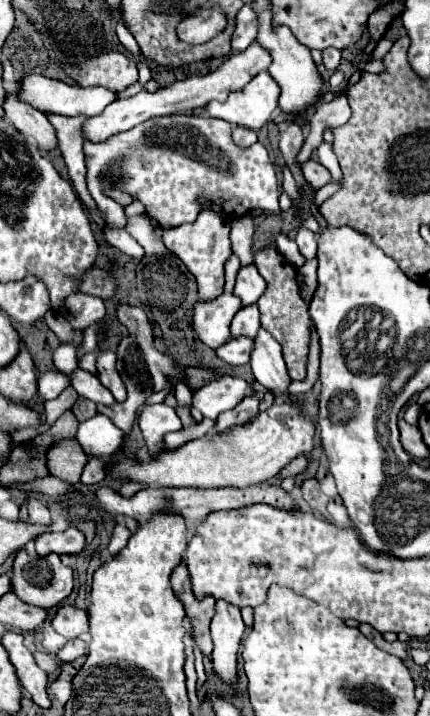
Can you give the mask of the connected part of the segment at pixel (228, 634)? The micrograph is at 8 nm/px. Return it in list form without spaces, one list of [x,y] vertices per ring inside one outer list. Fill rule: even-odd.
[[[219,600],[211,620],[213,670],[229,686],[237,684],[237,652],[245,632],[245,624],[237,606]]]

